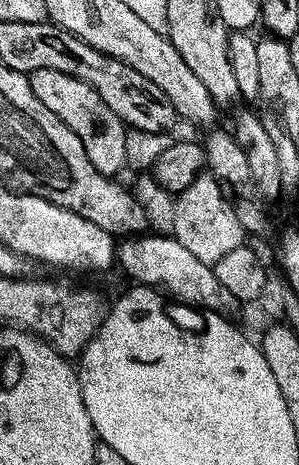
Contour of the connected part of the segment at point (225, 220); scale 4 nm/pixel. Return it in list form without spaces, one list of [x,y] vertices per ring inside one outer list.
[[[202,173],[196,180],[176,196],[177,212],[171,230],[173,238],[190,250],[199,261],[215,264],[219,257],[231,253],[231,249],[242,246],[246,242],[247,232],[242,227],[237,210],[222,184],[218,183],[212,175]]]

